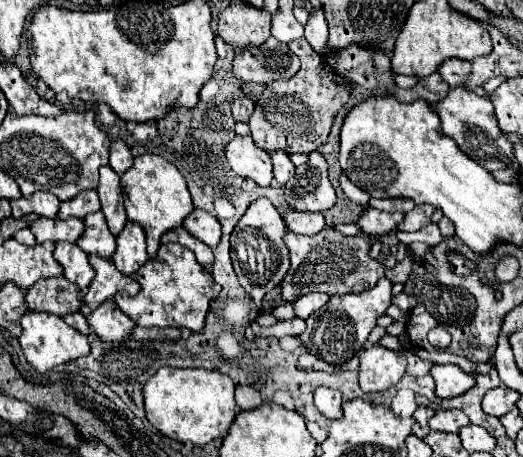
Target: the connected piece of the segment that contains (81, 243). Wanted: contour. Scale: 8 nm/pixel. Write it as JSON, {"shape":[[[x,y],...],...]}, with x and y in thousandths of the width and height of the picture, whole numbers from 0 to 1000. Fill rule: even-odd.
{"shape":[[[178,464],[163,473],[159,486],[163,486],[163,508],[151,516],[147,538],[166,556],[212,565],[212,556],[220,551],[220,516],[208,508],[201,473],[193,473],[193,464]]]}

